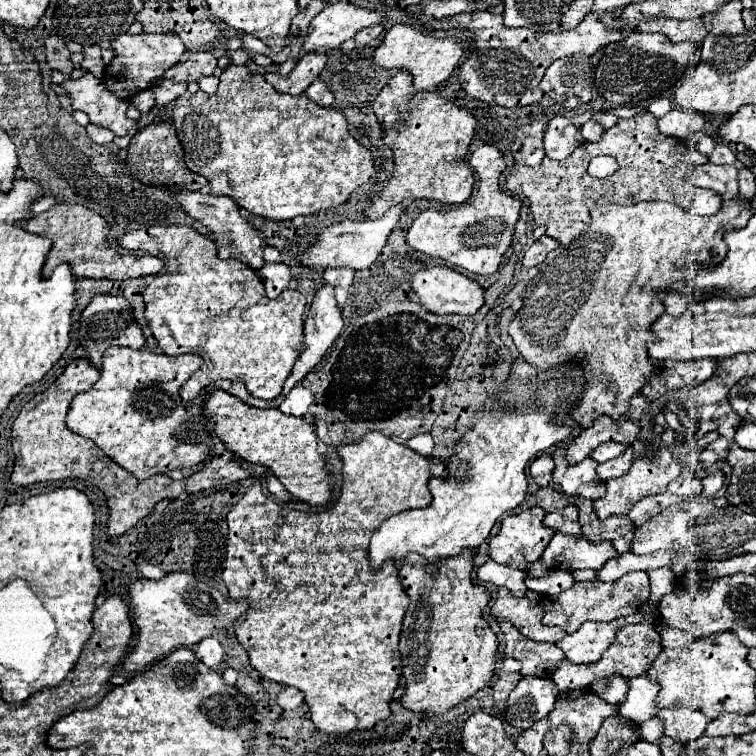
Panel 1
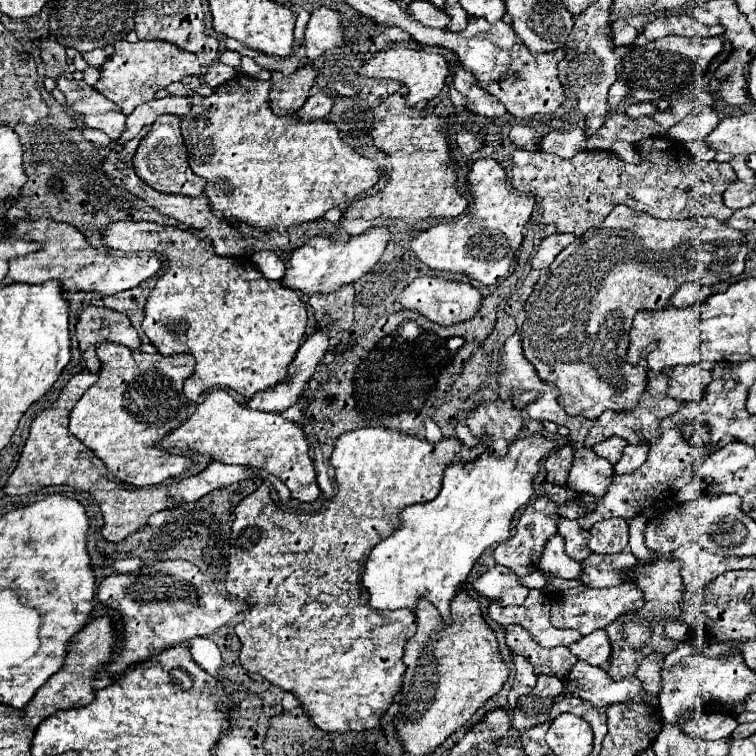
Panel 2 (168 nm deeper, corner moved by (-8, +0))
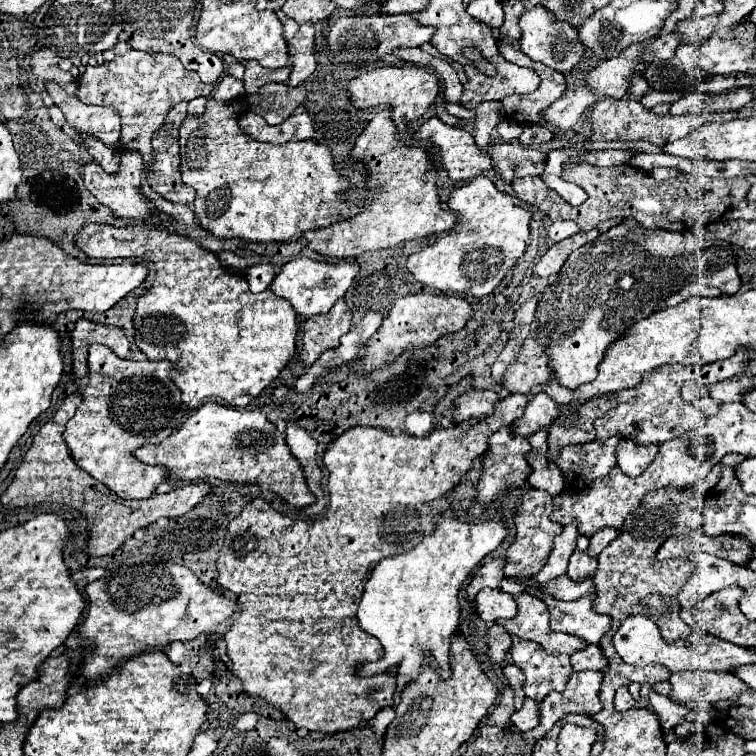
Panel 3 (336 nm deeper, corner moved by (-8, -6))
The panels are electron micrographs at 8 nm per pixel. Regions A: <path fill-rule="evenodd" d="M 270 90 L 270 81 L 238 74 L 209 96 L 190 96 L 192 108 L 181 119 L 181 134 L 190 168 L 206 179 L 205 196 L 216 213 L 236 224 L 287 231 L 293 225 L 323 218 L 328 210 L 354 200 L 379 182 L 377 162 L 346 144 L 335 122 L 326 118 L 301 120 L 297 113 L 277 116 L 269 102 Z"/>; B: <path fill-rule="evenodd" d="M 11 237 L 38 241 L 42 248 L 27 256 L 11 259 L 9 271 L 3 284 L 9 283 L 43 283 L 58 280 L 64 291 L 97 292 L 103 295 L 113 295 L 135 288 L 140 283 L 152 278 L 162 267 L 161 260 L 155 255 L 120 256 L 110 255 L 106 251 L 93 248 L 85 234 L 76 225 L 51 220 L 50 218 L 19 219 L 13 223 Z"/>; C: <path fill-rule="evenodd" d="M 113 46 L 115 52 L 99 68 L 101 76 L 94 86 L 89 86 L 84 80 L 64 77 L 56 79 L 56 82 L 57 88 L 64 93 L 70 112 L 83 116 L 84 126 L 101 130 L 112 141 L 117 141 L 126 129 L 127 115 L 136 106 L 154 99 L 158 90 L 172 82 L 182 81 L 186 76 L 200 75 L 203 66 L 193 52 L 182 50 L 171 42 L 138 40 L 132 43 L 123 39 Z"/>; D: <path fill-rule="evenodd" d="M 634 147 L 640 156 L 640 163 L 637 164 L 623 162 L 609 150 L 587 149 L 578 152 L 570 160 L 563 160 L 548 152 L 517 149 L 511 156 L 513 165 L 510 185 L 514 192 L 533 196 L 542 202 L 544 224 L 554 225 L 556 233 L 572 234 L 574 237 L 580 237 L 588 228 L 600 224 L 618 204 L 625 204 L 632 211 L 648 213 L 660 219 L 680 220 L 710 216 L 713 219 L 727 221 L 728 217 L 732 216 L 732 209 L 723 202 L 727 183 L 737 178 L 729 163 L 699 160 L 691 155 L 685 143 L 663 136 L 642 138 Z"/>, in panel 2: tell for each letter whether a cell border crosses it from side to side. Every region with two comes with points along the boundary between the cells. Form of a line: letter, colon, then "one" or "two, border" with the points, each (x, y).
A: one
B: one
C: two, border (92, 87), (95, 87), (114, 102), (126, 115)
D: one

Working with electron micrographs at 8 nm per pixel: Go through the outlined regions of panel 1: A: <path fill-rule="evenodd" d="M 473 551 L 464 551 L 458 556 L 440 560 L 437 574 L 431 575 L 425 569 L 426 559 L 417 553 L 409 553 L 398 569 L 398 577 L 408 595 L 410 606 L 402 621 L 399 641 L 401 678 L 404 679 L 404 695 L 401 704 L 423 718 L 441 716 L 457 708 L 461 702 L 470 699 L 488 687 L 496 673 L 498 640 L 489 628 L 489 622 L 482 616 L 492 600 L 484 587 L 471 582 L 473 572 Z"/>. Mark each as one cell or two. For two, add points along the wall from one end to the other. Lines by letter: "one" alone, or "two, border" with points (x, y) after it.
A: one

